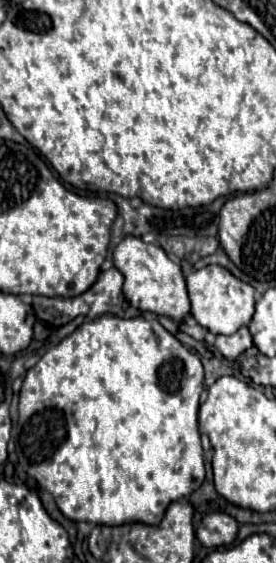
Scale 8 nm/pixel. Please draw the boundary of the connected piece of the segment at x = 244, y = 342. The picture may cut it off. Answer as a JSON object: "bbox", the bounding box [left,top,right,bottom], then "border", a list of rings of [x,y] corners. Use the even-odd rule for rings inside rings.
{"bbox":[215,327,253,361],"border":[[[241,327],[237,333],[233,333],[233,335],[217,335],[215,337],[215,347],[217,347],[217,351],[223,355],[223,357],[227,357],[227,359],[231,359],[231,361],[235,361],[243,351],[247,351],[249,347],[253,345],[253,341],[251,341],[251,333],[249,333],[249,329],[247,327]]]}

